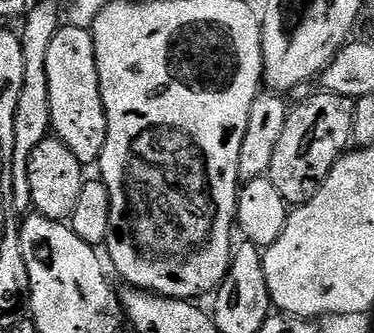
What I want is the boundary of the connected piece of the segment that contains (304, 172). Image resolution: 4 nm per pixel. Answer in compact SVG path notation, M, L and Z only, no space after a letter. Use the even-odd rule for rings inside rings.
M318 91L303 105L289 110L284 135L280 135L280 144L276 146L276 155L272 155L272 167L268 174L287 206L297 207L312 199L339 157L351 148L355 104L355 98Z

